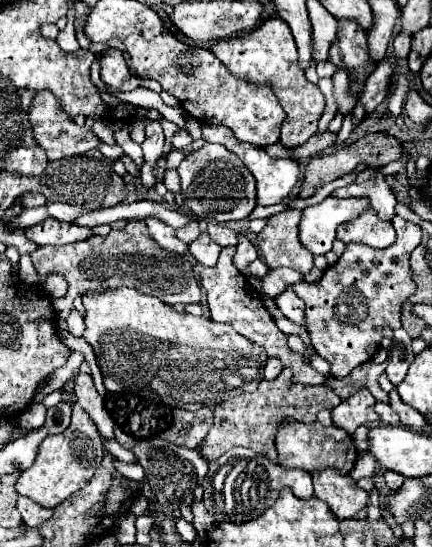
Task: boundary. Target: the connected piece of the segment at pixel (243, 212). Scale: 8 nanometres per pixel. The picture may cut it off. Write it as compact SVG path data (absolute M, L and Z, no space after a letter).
M205 143L201 149L185 155L181 165L177 167L181 179L181 197L185 207L197 217L217 223L241 221L249 217L255 201L255 179L251 171L233 155L227 147L217 143Z

